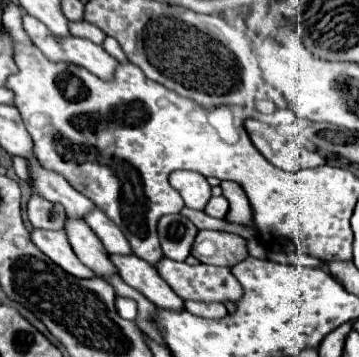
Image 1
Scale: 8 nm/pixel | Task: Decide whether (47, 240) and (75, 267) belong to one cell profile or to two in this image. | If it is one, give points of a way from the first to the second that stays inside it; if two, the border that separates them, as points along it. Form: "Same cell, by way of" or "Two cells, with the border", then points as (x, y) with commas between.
Same cell, by way of (66, 251)

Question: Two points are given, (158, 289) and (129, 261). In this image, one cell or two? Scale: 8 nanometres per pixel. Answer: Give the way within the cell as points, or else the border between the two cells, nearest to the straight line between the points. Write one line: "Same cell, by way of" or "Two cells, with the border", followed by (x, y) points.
Same cell, by way of (147, 274)

